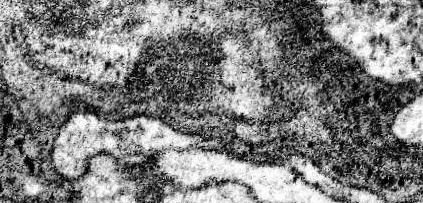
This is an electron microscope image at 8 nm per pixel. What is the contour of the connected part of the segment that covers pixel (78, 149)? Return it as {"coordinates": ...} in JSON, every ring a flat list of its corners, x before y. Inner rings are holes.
{"coordinates":[[75,110,67,116,65,124,59,128,55,140,53,140,53,150,51,150,51,162,53,170,67,178,67,180,77,180,85,174,85,162,87,158,95,154,111,154,113,158,137,166,149,160,153,154,167,150,167,148,203,148,204,150,229,150,229,146,221,138,207,138,205,134,183,134,179,130,173,130,161,118,153,116,133,116,127,120,105,120,97,112,83,112]]}

